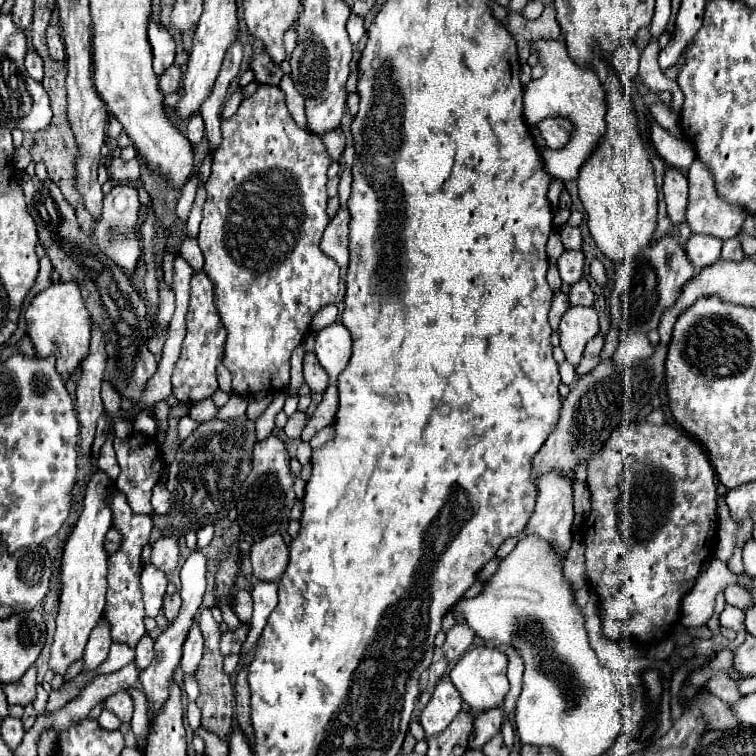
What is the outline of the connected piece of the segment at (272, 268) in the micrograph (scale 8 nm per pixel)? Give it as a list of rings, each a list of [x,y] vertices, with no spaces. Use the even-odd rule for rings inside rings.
[[[259,85],[259,89],[245,99],[237,113],[231,119],[221,121],[221,133],[223,133],[223,143],[221,147],[215,151],[213,155],[213,165],[211,165],[211,175],[205,183],[205,191],[207,191],[207,199],[203,205],[203,221],[201,221],[201,231],[197,237],[197,243],[203,251],[205,257],[205,265],[203,265],[203,273],[211,279],[213,283],[213,291],[215,291],[215,307],[221,315],[221,321],[227,329],[227,341],[225,341],[225,367],[229,367],[229,371],[233,373],[233,393],[237,395],[253,395],[257,391],[263,389],[271,389],[271,391],[281,391],[289,387],[289,357],[293,353],[293,349],[305,339],[311,319],[313,315],[329,305],[335,303],[337,291],[339,291],[339,265],[335,263],[335,259],[323,255],[323,251],[319,249],[319,241],[321,235],[329,223],[327,219],[327,191],[325,191],[325,183],[327,183],[327,169],[331,167],[331,157],[323,145],[323,141],[301,129],[291,113],[287,111],[285,105],[285,93],[279,87],[267,87],[267,85]]]

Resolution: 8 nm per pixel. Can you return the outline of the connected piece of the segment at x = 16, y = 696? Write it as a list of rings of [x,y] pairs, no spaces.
[[[31,667],[19,681],[3,685],[7,701],[11,705],[23,705],[23,707],[33,703],[33,699],[35,699],[35,685],[37,685],[35,677],[37,677],[37,671],[35,671],[35,667]]]

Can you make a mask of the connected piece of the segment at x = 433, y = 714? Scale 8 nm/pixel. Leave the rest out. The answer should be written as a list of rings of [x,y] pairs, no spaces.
[[[439,679],[429,703],[423,707],[419,723],[425,729],[425,735],[441,733],[461,711],[463,701],[459,703],[459,691],[449,679]]]

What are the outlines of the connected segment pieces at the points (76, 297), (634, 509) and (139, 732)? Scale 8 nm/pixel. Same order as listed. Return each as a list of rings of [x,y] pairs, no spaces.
[[[53,281],[47,289],[39,291],[25,311],[27,333],[37,349],[37,355],[55,353],[57,371],[67,379],[79,367],[79,361],[87,355],[91,341],[91,317],[85,307],[79,285],[73,281]]]
[[[647,421],[643,423],[627,423],[621,425],[619,429],[615,429],[611,433],[611,437],[605,441],[605,445],[591,455],[589,459],[589,477],[587,477],[587,485],[591,491],[591,511],[587,517],[587,535],[585,535],[585,567],[587,567],[587,575],[589,575],[589,583],[591,589],[597,593],[599,597],[599,617],[601,617],[601,625],[603,635],[607,635],[613,641],[619,641],[621,637],[639,637],[639,639],[647,639],[647,641],[659,641],[661,635],[665,633],[665,629],[669,629],[669,625],[679,617],[681,613],[681,599],[691,591],[691,587],[695,585],[695,579],[703,567],[703,561],[711,557],[711,545],[713,543],[713,535],[715,535],[715,527],[717,527],[717,487],[715,487],[715,471],[711,467],[711,461],[703,449],[703,445],[699,441],[695,441],[691,435],[685,435],[683,431],[671,427],[671,425],[651,425]]]
[[[127,689],[131,695],[133,695],[133,701],[135,701],[135,711],[133,711],[133,717],[131,717],[131,729],[135,734],[136,740],[142,740],[145,731],[149,729],[149,719],[145,715],[145,699],[143,699],[143,693],[139,693],[137,689]]]

